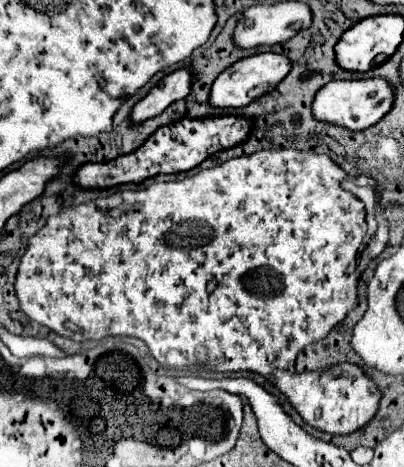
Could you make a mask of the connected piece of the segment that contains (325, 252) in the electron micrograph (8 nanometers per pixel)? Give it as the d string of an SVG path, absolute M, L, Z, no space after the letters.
M292 148L282 150L260 150L250 156L232 158L220 166L202 170L196 176L184 178L180 182L156 182L142 190L128 190L118 192L108 198L98 198L88 204L80 204L72 210L64 210L48 218L48 222L28 240L28 248L20 258L18 274L16 274L16 296L24 314L38 324L48 326L58 336L72 338L76 342L88 340L102 340L106 336L134 336L146 342L152 356L164 364L164 354L168 350L182 352L188 362L200 366L204 370L214 372L236 372L248 370L256 372L268 380L272 380L278 390L288 398L288 402L298 410L302 420L312 428L318 428L328 434L350 434L366 426L374 414L378 412L380 404L380 390L372 378L364 372L362 376L344 376L346 382L326 382L320 372L302 372L298 374L294 368L298 352L330 334L330 330L346 318L346 314L358 304L358 280L360 274L356 270L356 256L366 234L366 210L364 202L354 196L350 190L344 188L342 180L350 176L330 158L324 154L314 152L300 152Z

